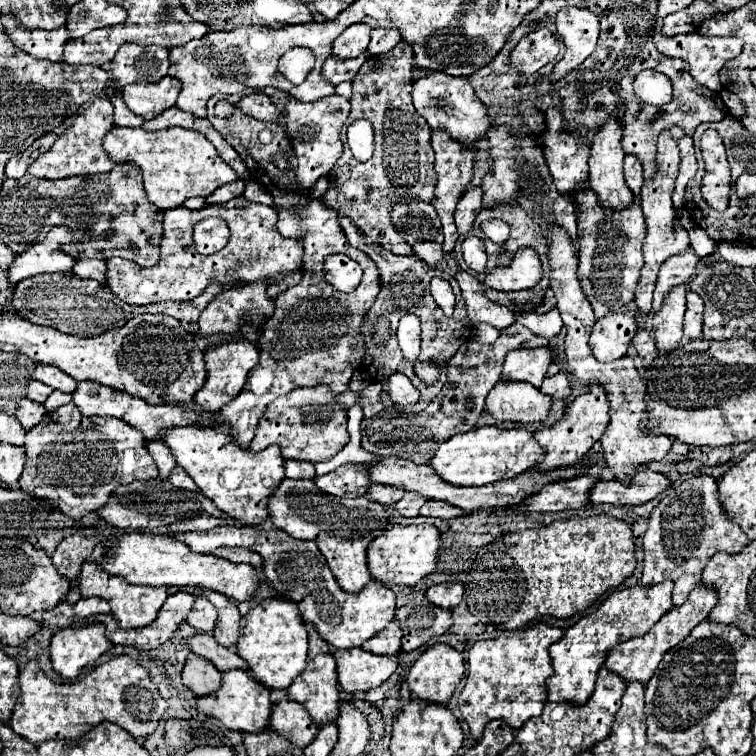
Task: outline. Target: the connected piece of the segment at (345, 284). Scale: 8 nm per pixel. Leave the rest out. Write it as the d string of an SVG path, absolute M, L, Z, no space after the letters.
M328 254L324 260L324 278L338 292L352 292L360 282L360 266L346 254Z

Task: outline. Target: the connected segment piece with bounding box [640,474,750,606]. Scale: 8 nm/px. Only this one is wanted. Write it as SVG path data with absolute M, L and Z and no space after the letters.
M690 476L676 486L670 486L658 506L652 510L648 530L644 534L644 570L642 584L656 584L662 580L674 582L672 600L680 606L690 592L700 584L702 570L716 552L740 552L750 540L744 530L728 518L718 496L718 480L714 476Z

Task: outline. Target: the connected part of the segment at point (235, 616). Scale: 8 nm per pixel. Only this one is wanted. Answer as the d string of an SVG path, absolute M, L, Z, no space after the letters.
M206 590L206 598L218 610L218 622L214 628L214 638L226 648L234 646L238 636L240 636L240 612L238 612L236 604L230 598L226 598L224 594L214 592L214 590Z

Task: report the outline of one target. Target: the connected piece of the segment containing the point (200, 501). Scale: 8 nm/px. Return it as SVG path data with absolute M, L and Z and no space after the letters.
M160 478L148 480L148 482L132 482L128 486L118 486L116 494L112 494L112 498L108 500L108 506L104 506L104 510L100 510L98 514L108 524L114 524L124 530L156 530L160 526L170 526L172 522L180 522L200 514L234 522L230 516L222 514L210 498L202 494L192 494L188 498L186 490L174 490L166 480L160 480Z

